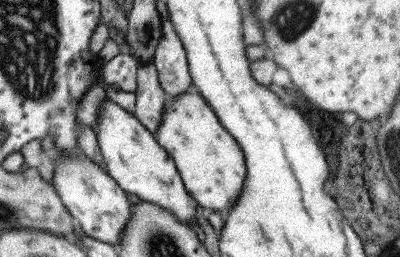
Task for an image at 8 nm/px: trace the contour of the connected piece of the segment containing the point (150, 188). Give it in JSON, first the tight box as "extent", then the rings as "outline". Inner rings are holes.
{"extent":[96,100,200,226],"outline":[[[106,100],[100,107],[96,136],[107,173],[127,194],[137,195],[142,201],[166,208],[187,226],[191,221],[197,222],[200,208],[186,191],[175,161],[135,115],[116,105],[115,101]]]}

